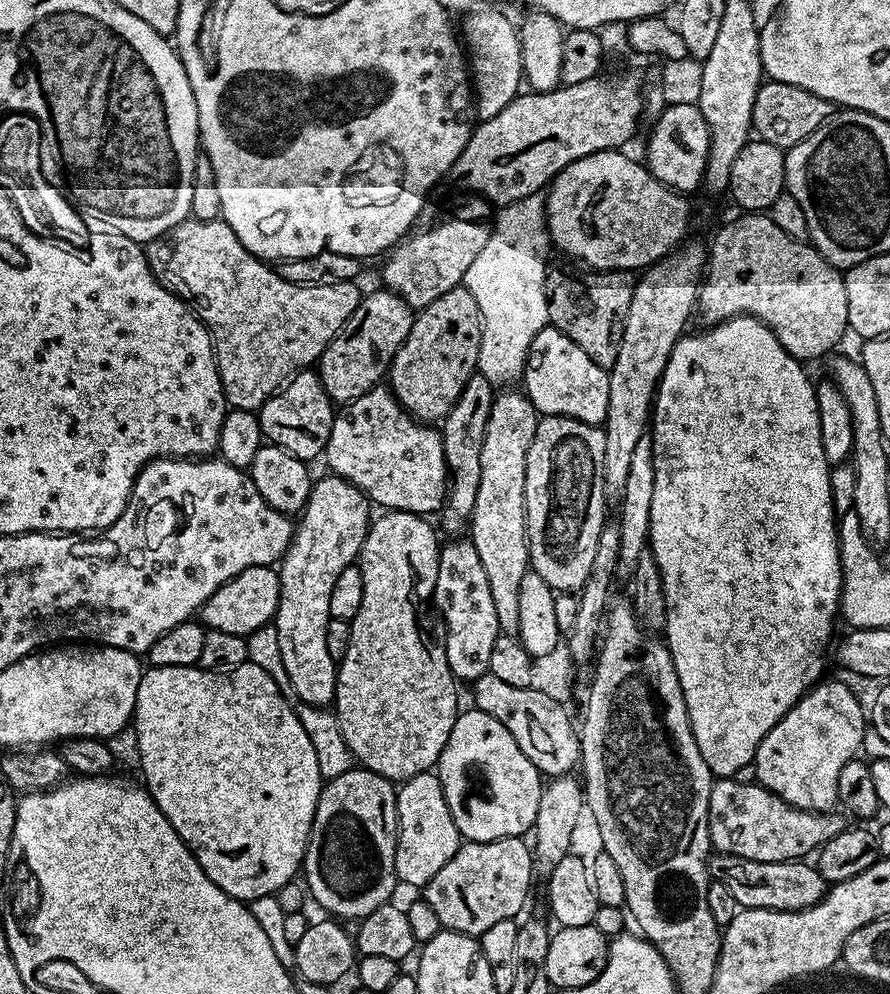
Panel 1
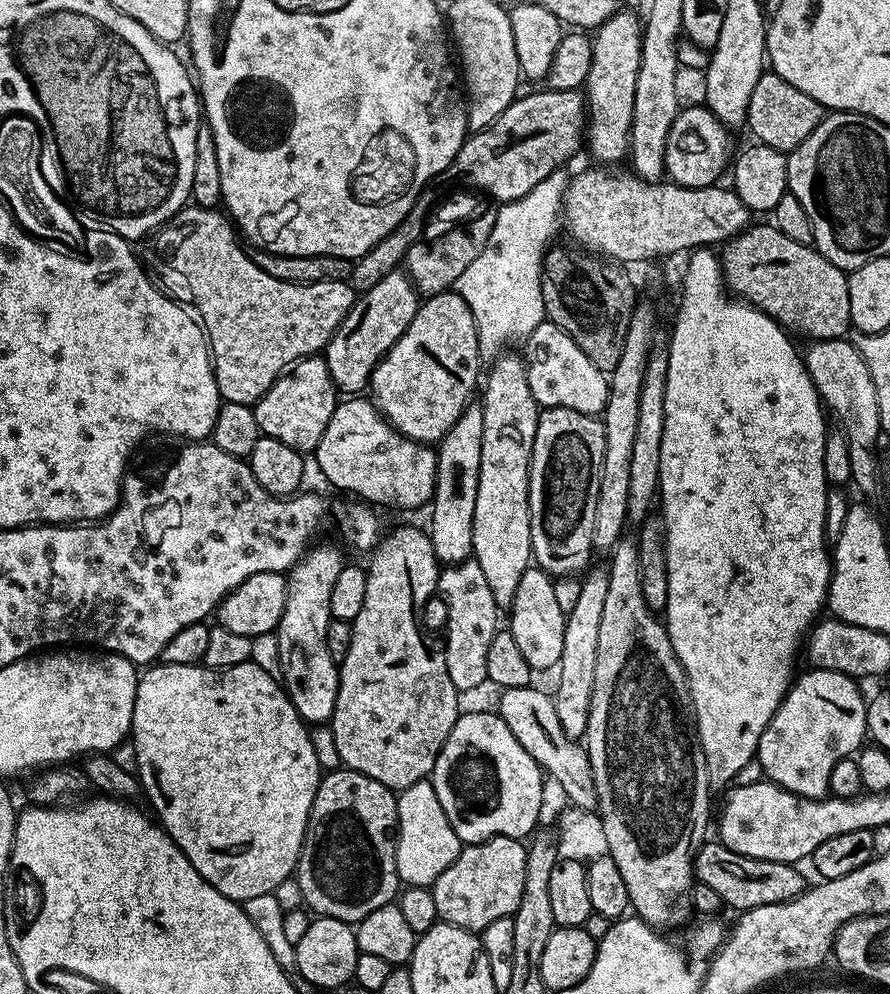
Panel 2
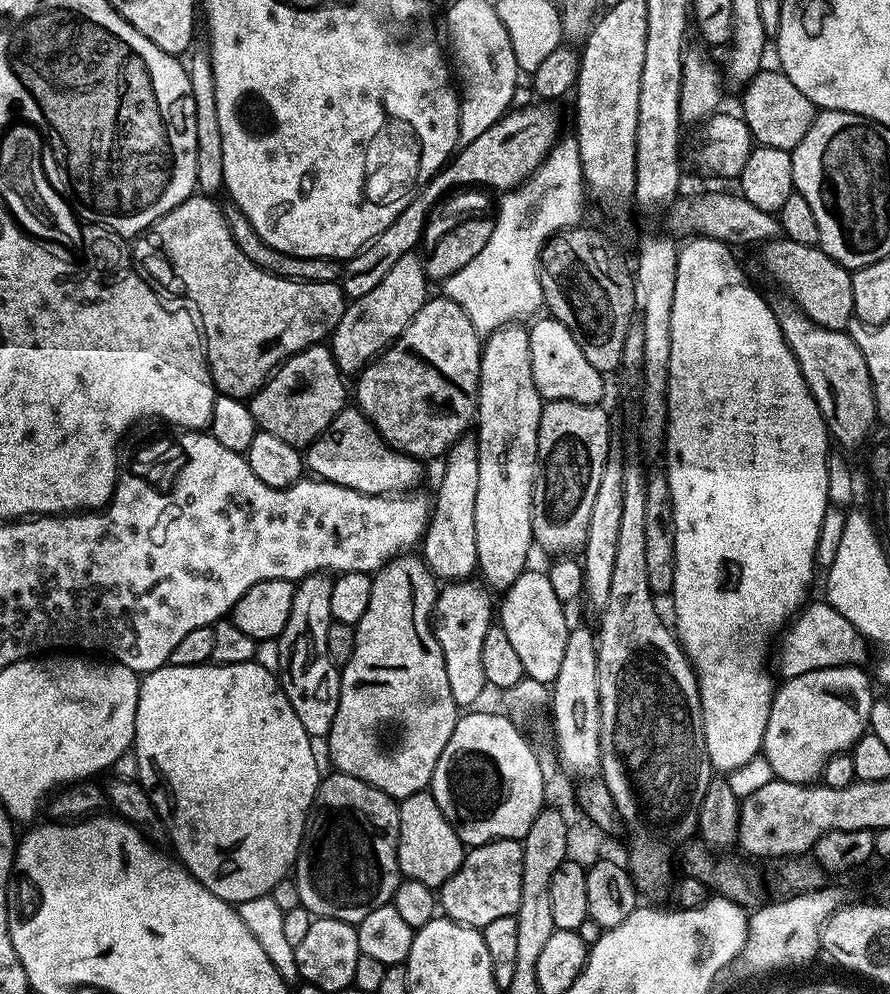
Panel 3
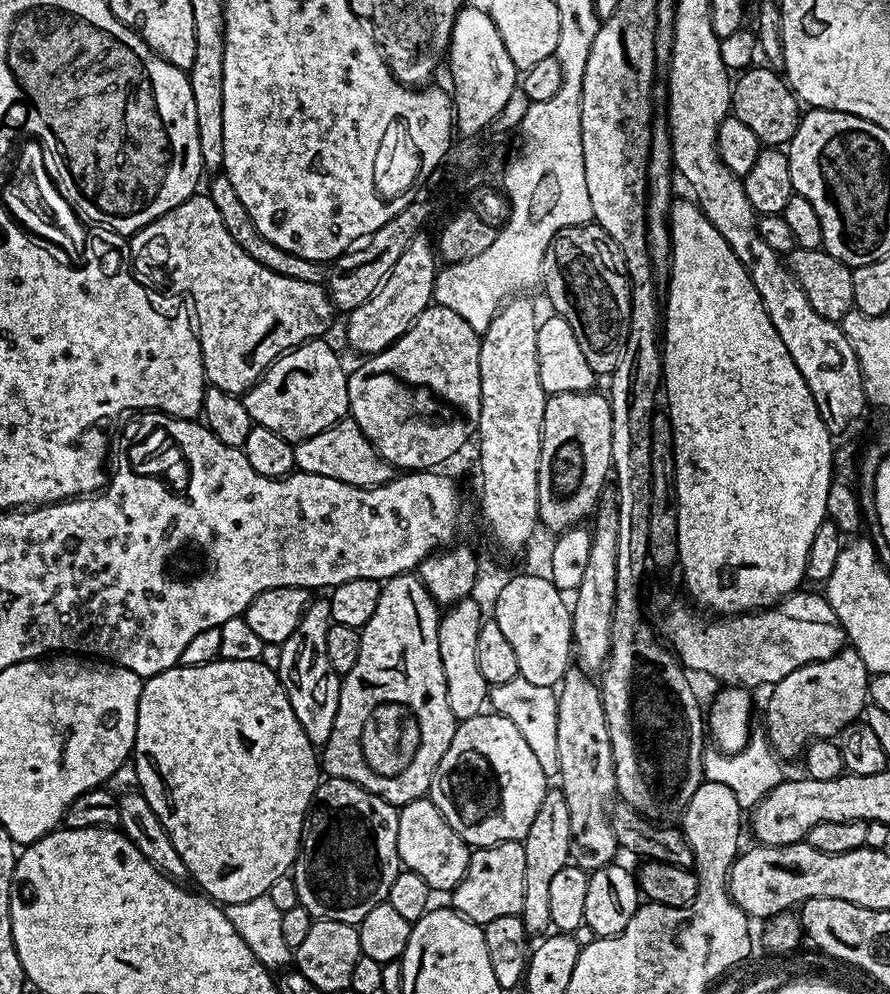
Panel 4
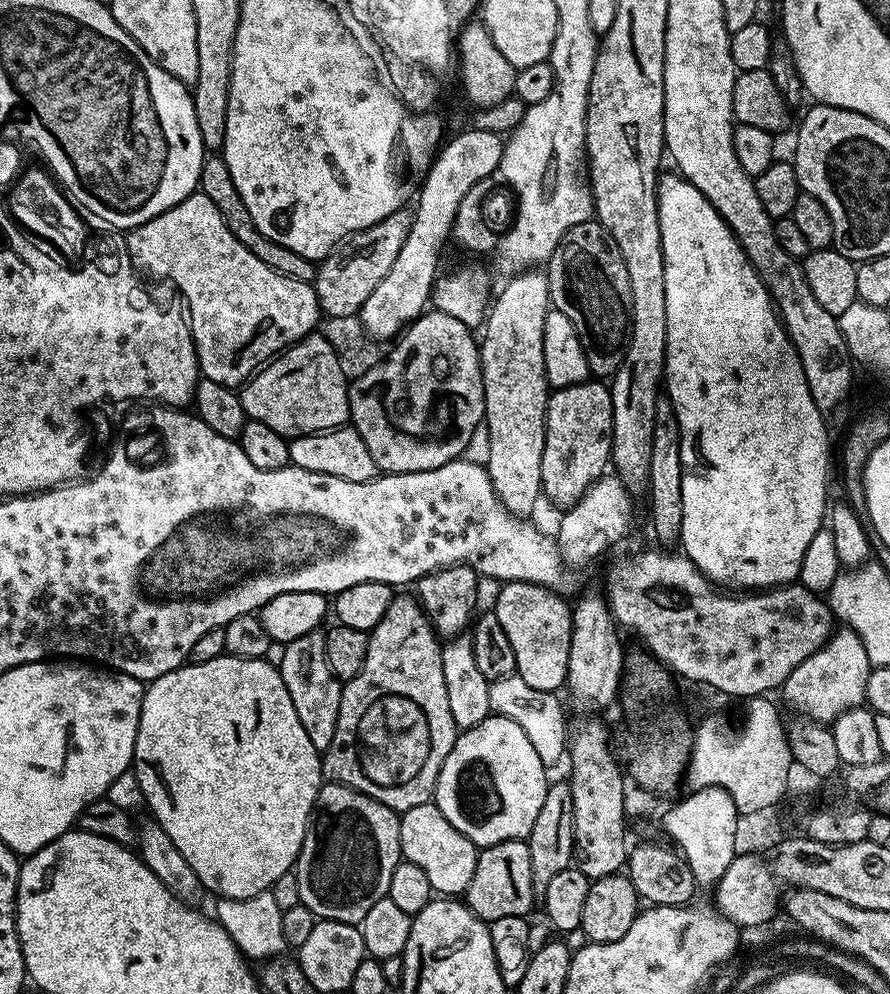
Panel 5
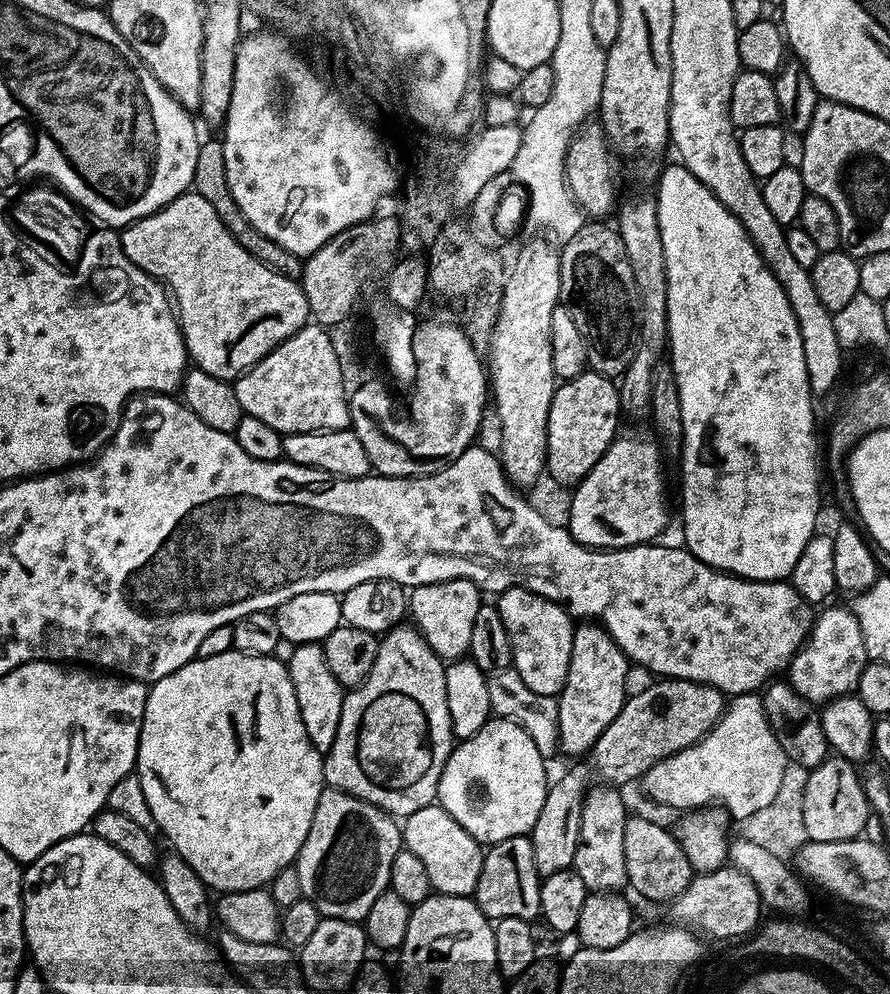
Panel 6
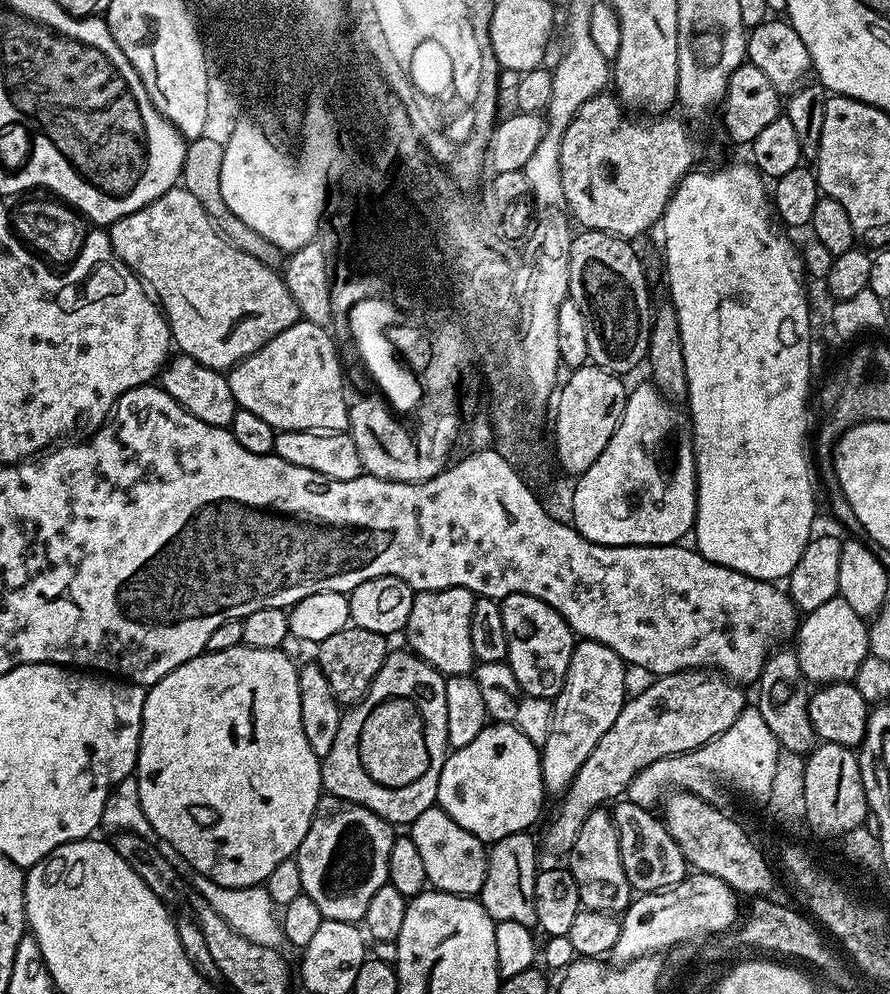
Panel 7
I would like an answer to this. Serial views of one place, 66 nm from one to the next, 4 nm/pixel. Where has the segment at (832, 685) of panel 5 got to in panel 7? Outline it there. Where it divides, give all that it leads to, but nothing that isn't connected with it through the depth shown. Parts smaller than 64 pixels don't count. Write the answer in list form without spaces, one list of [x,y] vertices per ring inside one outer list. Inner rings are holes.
[[[839,598],[822,602],[818,610],[807,613],[799,621],[798,635],[795,637],[796,645],[794,645],[798,666],[805,681],[816,686],[847,684],[855,681],[858,666],[870,655],[868,630],[869,625],[865,617],[854,614],[852,607]]]

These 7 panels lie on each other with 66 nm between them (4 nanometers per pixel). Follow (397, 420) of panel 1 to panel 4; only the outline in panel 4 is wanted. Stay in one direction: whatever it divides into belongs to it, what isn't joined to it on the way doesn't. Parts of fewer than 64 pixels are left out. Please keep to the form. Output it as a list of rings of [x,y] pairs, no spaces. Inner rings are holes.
[[[350,418],[339,420],[334,426],[322,430],[322,434],[314,434],[314,438],[306,438],[295,445],[296,468],[310,474],[322,474],[322,478],[338,478],[338,482],[346,482],[359,488],[377,488],[393,479],[394,469],[374,450],[374,446],[362,434],[362,430]]]

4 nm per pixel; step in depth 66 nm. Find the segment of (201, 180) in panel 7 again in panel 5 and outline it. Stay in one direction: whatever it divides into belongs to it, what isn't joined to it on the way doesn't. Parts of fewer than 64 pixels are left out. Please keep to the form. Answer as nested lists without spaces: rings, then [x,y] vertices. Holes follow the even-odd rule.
[[[205,155],[198,188],[206,198],[210,198],[210,202],[214,202],[214,206],[218,206],[218,214],[222,214],[222,222],[226,222],[230,234],[234,234],[234,238],[238,238],[238,242],[242,242],[242,246],[246,246],[246,250],[250,250],[250,254],[258,258],[258,262],[266,262],[270,270],[286,278],[315,281],[317,265],[313,261],[302,258],[302,254],[294,254],[294,250],[286,250],[286,246],[266,238],[266,234],[262,234],[258,226],[254,226],[254,218],[250,218],[250,210],[246,210],[246,202],[242,202],[242,194],[238,194],[234,178],[230,178],[230,166],[226,166],[223,155]]]

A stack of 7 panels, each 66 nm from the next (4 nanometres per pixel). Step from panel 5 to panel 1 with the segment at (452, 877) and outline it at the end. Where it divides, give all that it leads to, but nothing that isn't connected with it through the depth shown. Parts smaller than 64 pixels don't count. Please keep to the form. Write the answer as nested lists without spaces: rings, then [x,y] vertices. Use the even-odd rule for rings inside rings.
[[[429,770],[410,777],[399,785],[396,793],[396,857],[394,866],[396,867],[396,879],[401,885],[413,884],[416,890],[423,889],[425,884],[454,858],[454,854],[460,849],[462,837],[458,826],[454,826],[454,818],[450,814],[450,806],[446,806],[446,794],[442,790],[442,782],[435,771]]]

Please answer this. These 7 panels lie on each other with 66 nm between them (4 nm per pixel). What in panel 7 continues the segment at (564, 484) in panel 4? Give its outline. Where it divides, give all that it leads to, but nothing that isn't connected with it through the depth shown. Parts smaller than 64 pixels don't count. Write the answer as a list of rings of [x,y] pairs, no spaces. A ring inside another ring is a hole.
[[[591,362],[567,373],[568,381],[561,383],[556,400],[556,460],[568,474],[585,472],[606,450],[606,442],[620,424],[624,403],[628,401],[629,389],[619,375],[608,372]]]

